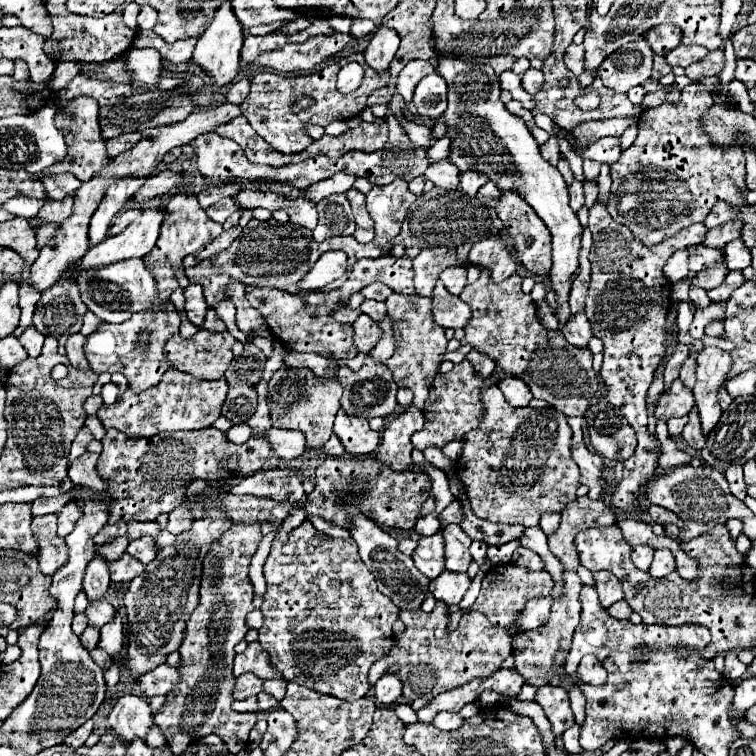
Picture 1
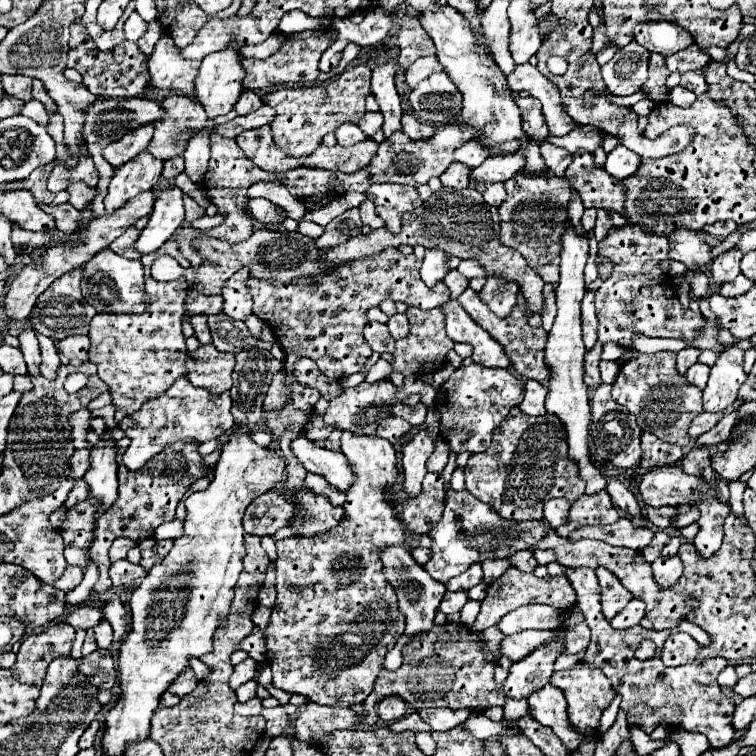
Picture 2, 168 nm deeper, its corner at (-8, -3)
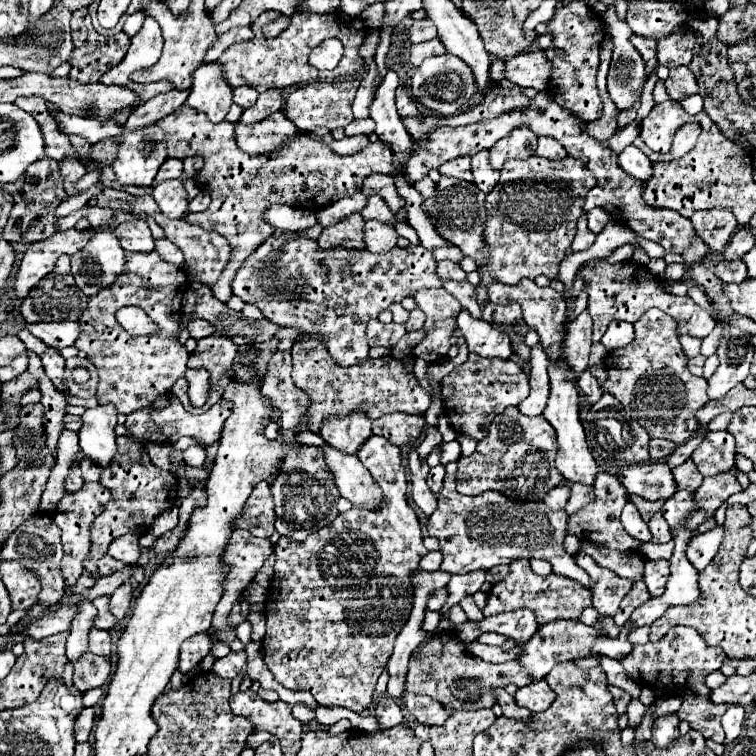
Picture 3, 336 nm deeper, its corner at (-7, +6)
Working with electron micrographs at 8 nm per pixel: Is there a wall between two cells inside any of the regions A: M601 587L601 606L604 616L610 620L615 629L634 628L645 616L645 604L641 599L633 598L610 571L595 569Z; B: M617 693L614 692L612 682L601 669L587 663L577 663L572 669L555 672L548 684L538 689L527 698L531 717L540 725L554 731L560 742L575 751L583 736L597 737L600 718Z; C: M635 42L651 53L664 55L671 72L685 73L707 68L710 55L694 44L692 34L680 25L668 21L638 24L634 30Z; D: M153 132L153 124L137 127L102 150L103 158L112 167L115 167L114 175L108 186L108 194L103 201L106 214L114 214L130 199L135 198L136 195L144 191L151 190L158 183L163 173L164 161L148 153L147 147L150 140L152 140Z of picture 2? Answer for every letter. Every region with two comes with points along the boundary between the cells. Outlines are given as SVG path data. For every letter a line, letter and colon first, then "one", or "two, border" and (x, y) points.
A: two, border (632, 597), (621, 609), (609, 619)
B: two, border (549, 683), (556, 686), (563, 693), (567, 703), (568, 721), (583, 735)
C: two, border (693, 44), (667, 54), (664, 57)
D: two, border (146, 150), (144, 149), (115, 168)

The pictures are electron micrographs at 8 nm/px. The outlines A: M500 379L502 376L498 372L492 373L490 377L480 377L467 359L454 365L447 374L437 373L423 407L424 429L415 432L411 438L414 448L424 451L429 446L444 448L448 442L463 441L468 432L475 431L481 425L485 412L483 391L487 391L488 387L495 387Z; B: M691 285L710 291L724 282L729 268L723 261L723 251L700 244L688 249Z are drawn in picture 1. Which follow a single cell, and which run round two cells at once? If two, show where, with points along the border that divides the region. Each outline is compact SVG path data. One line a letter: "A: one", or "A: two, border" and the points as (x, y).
A: one
B: two, border (722, 261), (713, 263), (692, 275)

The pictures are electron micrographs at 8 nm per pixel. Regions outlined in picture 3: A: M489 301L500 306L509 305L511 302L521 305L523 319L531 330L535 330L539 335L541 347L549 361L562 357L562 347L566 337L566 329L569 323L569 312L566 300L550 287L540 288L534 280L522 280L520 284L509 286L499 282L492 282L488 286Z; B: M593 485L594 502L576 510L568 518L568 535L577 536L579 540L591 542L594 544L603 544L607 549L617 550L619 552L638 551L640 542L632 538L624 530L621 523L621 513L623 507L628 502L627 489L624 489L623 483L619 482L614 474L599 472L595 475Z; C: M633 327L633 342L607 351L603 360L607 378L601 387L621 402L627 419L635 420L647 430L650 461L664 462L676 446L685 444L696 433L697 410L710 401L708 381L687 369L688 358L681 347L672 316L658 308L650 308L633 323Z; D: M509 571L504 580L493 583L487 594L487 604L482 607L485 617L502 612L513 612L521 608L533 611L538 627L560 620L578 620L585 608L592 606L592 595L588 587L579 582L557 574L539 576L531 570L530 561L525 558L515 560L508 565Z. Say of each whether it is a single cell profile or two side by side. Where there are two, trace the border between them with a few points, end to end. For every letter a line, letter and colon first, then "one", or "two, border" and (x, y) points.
A: one
B: one
C: two, border (650, 439), (663, 438), (672, 441), (676, 445)
D: one

